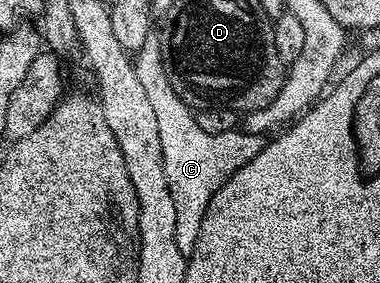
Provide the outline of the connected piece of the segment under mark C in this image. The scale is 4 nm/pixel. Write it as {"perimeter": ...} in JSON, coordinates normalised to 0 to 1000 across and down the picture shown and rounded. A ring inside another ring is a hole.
{"perimeter":[[[400,117],[374,170],[350,198],[358,272],[368,283],[368,300],[379,300],[379,329],[389,343],[389,360],[411,399],[411,445],[421,466],[421,541],[432,541],[432,625],[442,625],[442,668],[453,668],[453,710],[463,710],[463,866],[474,866],[474,894],[500,905],[516,866],[516,837],[526,837],[526,795],[537,781],[537,753],[547,739],[547,710],[674,541],[684,541],[695,502],[692,481],[666,477],[645,456],[618,456],[600,470],[537,470],[526,442],[516,442],[511,424],[513,396],[497,392],[492,353],[463,318],[461,297],[442,272],[432,201],[426,198],[426,145],[413,120]]]}

